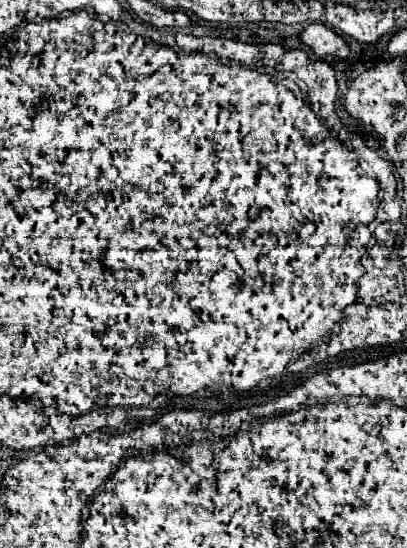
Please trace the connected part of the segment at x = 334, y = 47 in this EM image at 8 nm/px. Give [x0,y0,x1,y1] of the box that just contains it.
[299,24,349,58]

